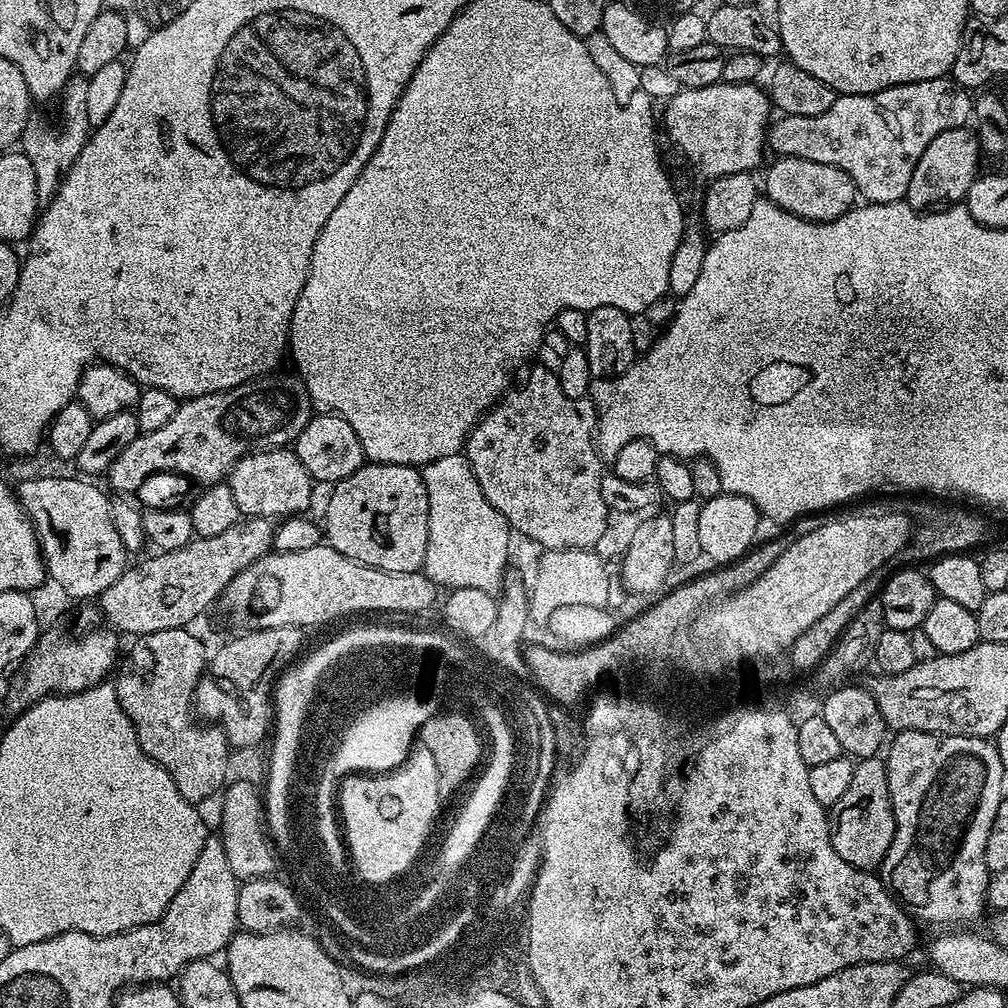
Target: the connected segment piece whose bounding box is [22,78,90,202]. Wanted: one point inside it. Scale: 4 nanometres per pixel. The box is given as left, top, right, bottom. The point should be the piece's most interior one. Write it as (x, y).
(52, 151)

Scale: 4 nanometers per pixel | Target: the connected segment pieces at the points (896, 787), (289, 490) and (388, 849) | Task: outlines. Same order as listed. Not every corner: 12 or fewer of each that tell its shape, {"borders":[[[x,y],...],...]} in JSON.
{"borders":[[[896,732],[882,865],[921,925],[986,908],[1006,769],[983,736]],[[288,446],[249,452],[226,483],[244,518],[307,513],[314,487]],[[437,763],[338,788],[343,835],[372,880],[412,860],[440,812]]]}

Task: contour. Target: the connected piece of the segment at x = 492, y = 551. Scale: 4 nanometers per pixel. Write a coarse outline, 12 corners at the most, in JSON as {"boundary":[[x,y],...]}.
{"boundary":[[459,452],[423,465],[424,575],[497,598],[511,528]]}

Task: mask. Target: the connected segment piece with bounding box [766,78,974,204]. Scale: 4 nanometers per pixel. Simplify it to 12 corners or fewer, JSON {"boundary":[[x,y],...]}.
{"boundary":[[951,78],[837,95],[773,119],[776,156],[854,178],[904,200],[918,158],[973,119]]}

